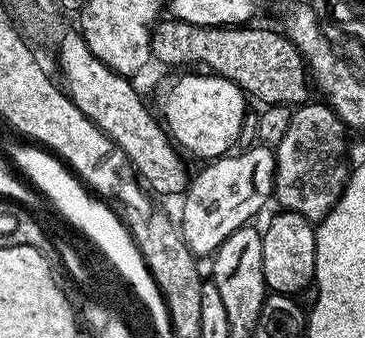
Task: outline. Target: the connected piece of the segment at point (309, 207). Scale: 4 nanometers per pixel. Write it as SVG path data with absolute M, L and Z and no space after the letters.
M299 104L291 112L290 122L274 149L276 171L274 172L273 200L279 201L288 213L304 215L312 223L326 218L330 208L340 199L346 189L348 165L346 169L347 126L343 118L334 112L329 104Z

